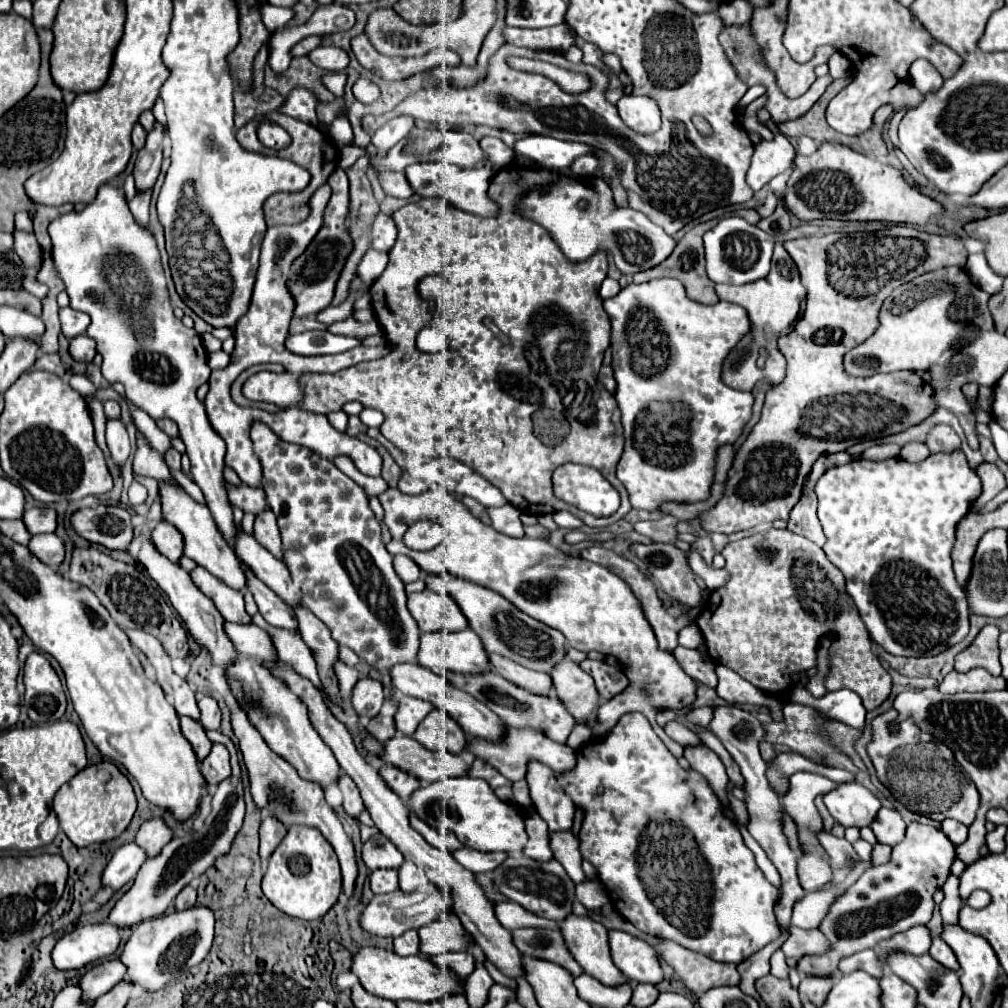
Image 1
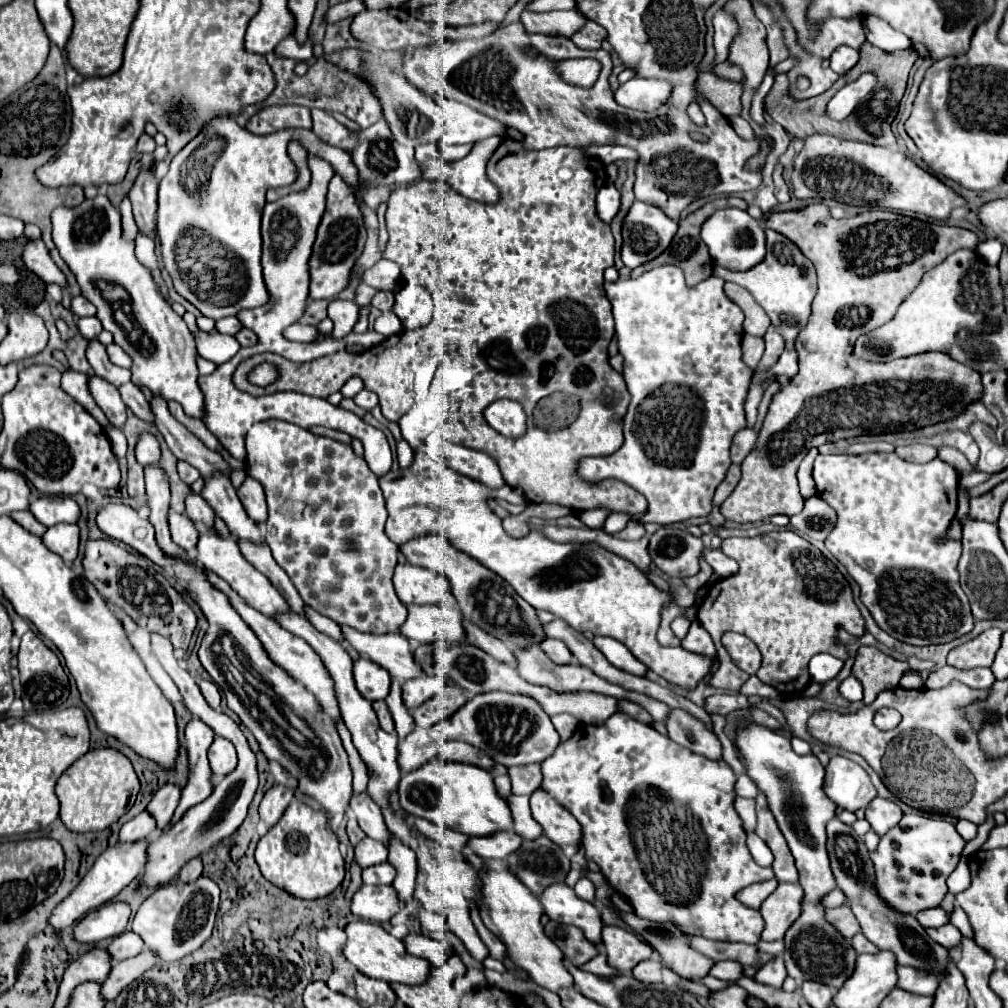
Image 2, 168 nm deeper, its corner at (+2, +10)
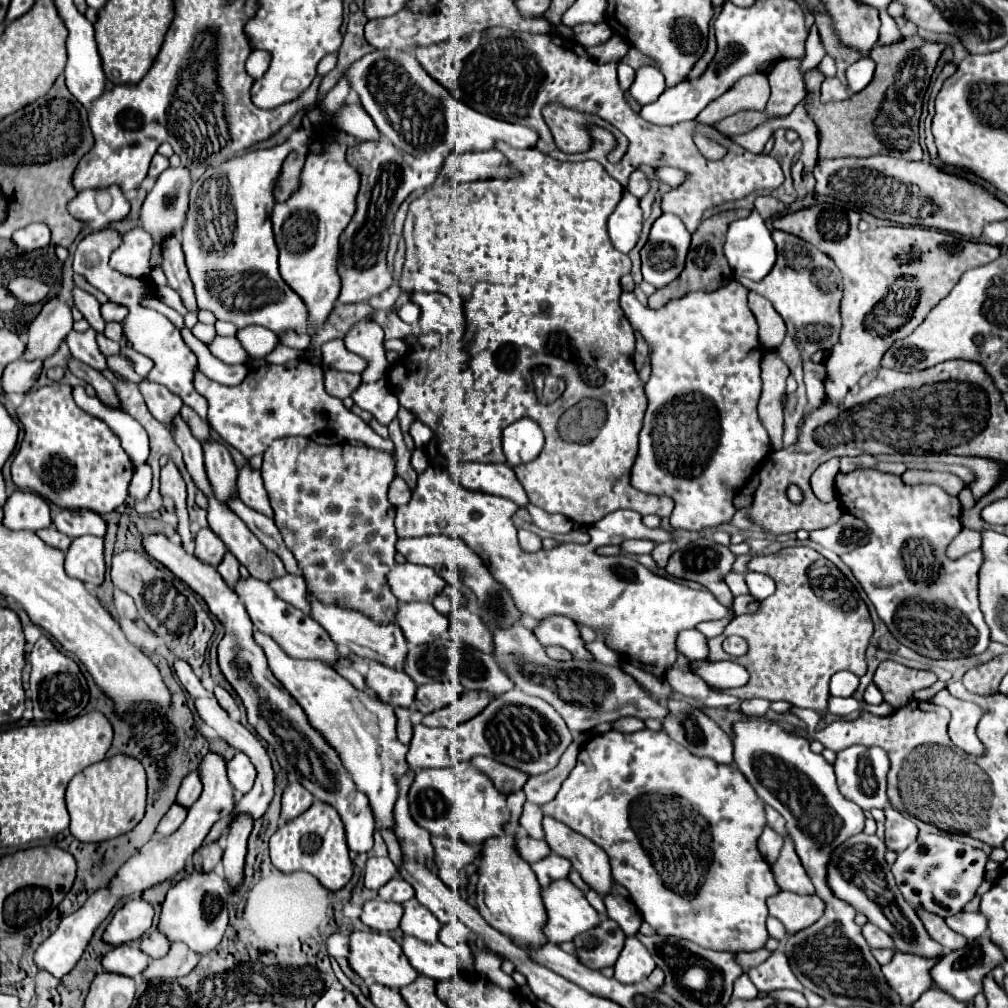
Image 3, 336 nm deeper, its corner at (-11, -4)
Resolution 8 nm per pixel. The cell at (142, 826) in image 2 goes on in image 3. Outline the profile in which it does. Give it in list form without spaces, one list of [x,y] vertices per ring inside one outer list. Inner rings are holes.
[[[174,803],[174,805],[170,807],[170,811],[164,815],[164,819],[160,821],[158,833],[160,833],[160,835],[172,835],[172,833],[184,823],[186,813],[188,813],[186,807],[180,807],[178,803]]]

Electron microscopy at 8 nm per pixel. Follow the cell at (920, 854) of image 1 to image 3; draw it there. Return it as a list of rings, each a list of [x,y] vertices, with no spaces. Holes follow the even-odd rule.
[[[920,833],[908,849],[898,853],[892,873],[900,893],[904,893],[908,903],[938,913],[940,917],[948,917],[956,915],[968,901],[976,897],[976,891],[984,881],[986,861],[988,857],[982,849],[966,845],[954,837]]]

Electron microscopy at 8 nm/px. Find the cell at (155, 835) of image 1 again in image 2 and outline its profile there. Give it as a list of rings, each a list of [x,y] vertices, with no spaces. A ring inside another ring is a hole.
[[[163,785],[153,795],[153,799],[149,801],[147,813],[151,813],[151,817],[155,817],[159,831],[171,825],[171,817],[173,817],[173,811],[175,811],[177,803],[179,803],[179,797],[181,797],[179,787],[175,787],[175,785]]]

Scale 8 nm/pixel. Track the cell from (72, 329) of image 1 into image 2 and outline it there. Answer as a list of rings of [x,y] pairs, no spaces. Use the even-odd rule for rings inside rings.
[[[73,297],[71,299],[71,313],[75,315],[75,317],[89,317],[89,315],[95,315],[95,305],[93,303],[89,303],[85,297]]]

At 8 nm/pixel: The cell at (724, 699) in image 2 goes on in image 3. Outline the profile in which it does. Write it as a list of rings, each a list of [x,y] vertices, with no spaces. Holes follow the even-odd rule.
[[[748,699],[748,701],[742,701],[740,707],[746,715],[762,717],[770,709],[770,701],[766,701],[766,699]]]

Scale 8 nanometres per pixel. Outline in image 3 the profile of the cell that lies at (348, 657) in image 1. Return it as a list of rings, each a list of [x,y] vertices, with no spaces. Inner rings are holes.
[[[286,573],[284,577],[280,579],[274,579],[274,581],[268,581],[268,585],[272,587],[272,591],[276,591],[276,597],[302,609],[304,613],[308,613],[308,601],[306,601],[306,583],[300,575],[290,575]]]

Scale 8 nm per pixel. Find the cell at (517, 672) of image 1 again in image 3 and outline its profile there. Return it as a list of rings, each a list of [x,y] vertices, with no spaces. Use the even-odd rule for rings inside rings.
[[[456,607],[450,615],[450,635],[484,651],[484,653],[492,653],[492,633],[488,627],[484,627],[484,621],[470,611],[468,607]]]

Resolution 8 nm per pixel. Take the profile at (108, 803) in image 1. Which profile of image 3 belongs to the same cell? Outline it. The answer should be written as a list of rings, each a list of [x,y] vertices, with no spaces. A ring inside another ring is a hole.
[[[114,755],[88,765],[68,783],[66,809],[70,813],[70,833],[84,843],[96,843],[124,835],[124,831],[130,831],[144,817],[146,773],[142,763],[128,755]]]

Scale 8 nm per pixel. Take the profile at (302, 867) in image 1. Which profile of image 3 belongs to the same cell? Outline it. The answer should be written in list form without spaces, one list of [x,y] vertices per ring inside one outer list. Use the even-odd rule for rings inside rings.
[[[314,801],[312,807],[304,811],[304,815],[298,815],[296,819],[278,827],[278,831],[270,839],[270,857],[274,867],[278,867],[282,873],[308,871],[316,879],[320,879],[320,883],[330,891],[342,889],[352,877],[344,823],[338,811],[324,801]]]

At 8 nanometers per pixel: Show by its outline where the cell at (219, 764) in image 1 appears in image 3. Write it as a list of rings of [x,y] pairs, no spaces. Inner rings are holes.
[[[238,753],[234,755],[234,759],[226,765],[228,767],[228,779],[234,785],[238,795],[246,795],[256,779],[256,769],[252,765],[252,761],[248,759],[248,755]]]

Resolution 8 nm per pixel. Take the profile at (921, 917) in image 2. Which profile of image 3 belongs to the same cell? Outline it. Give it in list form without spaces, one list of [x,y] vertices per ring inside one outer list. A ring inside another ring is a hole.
[[[960,911],[956,915],[950,915],[946,919],[948,927],[960,935],[964,935],[968,941],[972,939],[978,939],[986,929],[988,929],[988,919],[976,911],[976,913],[966,913],[966,911]]]

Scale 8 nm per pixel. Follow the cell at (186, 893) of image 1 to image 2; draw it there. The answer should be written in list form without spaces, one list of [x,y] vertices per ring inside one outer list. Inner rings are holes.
[[[191,859],[179,873],[179,881],[183,883],[191,883],[191,881],[197,881],[201,877],[201,871],[203,871],[203,865],[201,865],[201,859]]]

